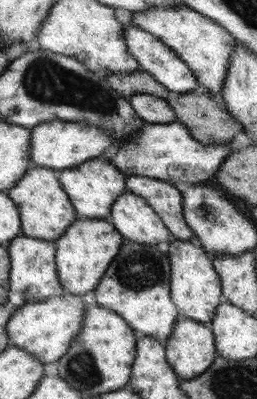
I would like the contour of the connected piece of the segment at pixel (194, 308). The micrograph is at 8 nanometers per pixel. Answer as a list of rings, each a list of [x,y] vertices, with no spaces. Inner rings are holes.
[[[174,239],[166,245],[171,261],[171,298],[182,317],[208,324],[216,315],[217,306],[223,302],[223,287],[212,256],[195,241]]]

